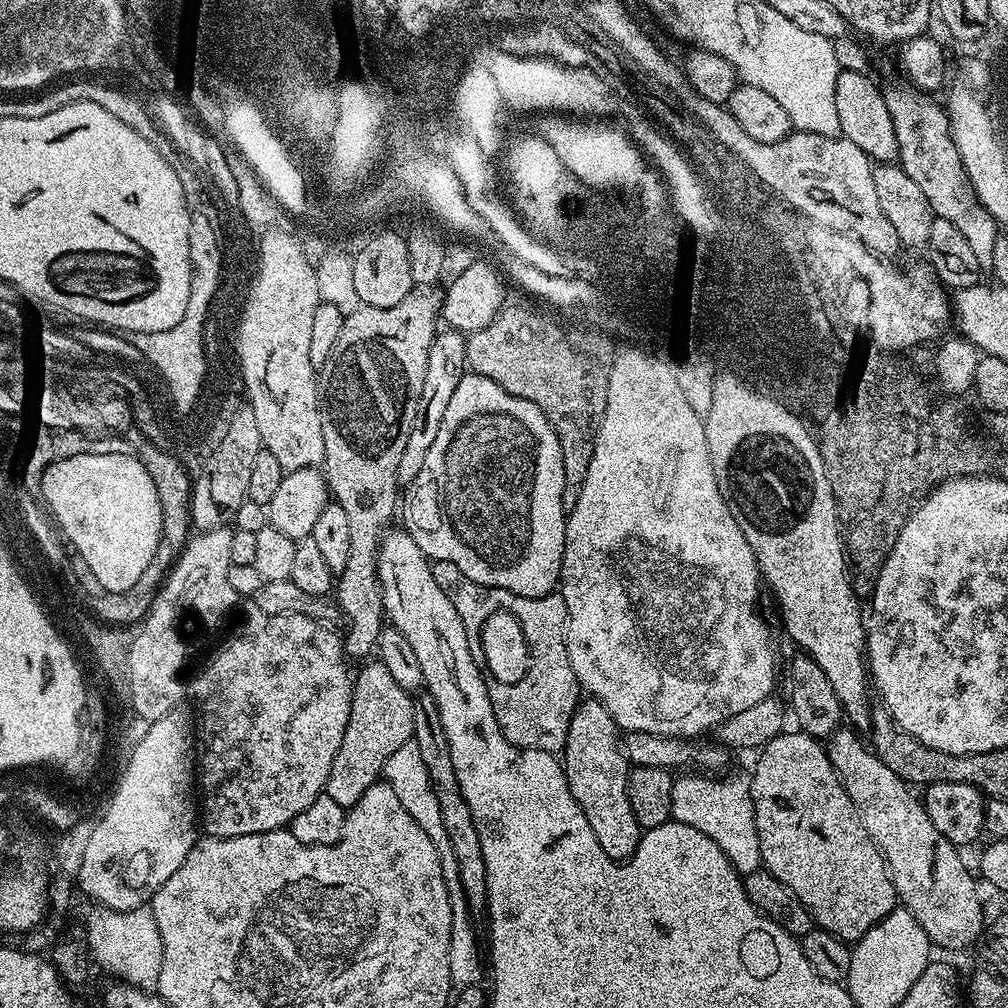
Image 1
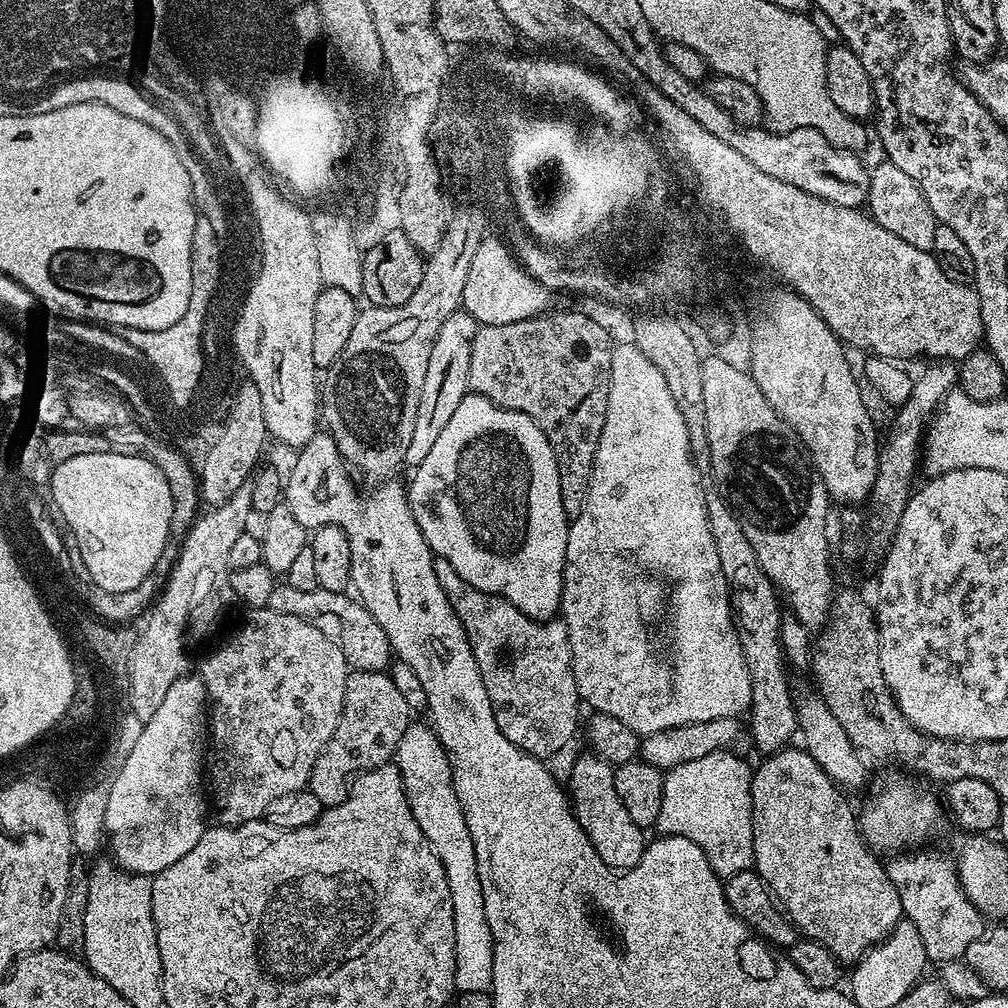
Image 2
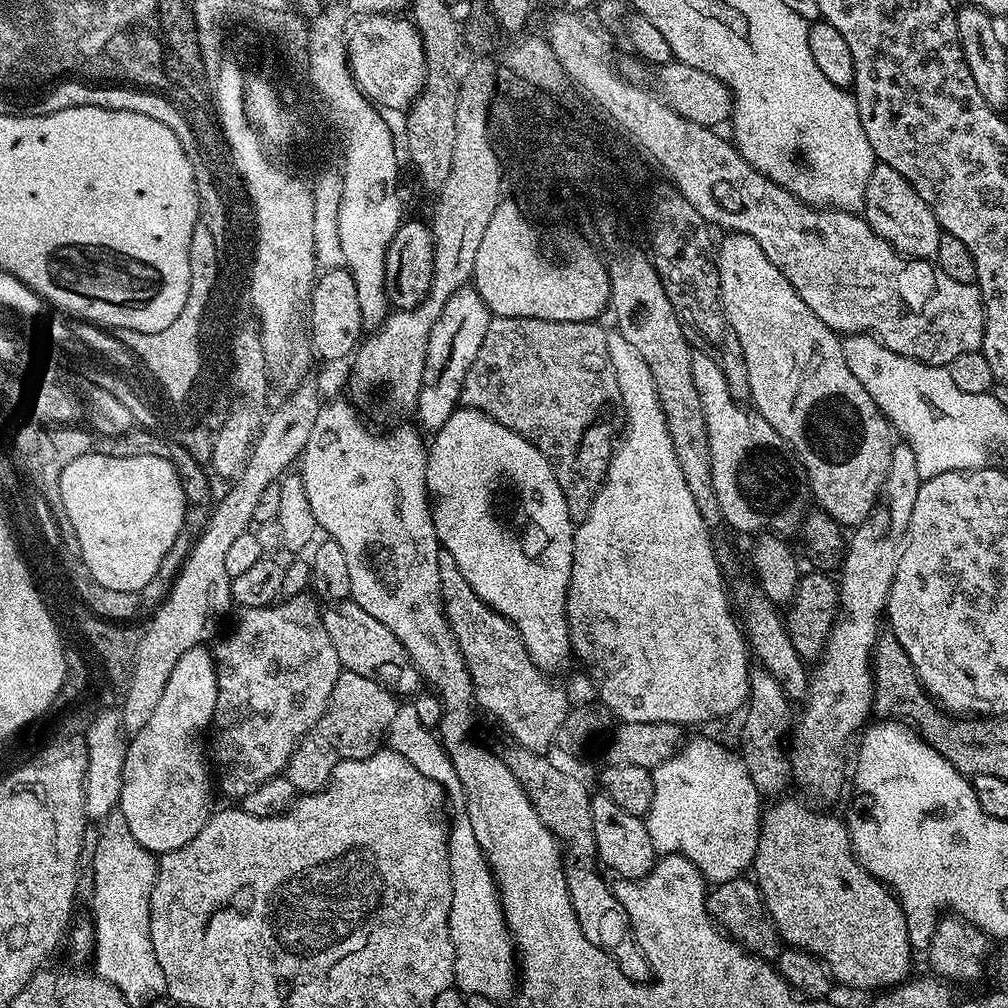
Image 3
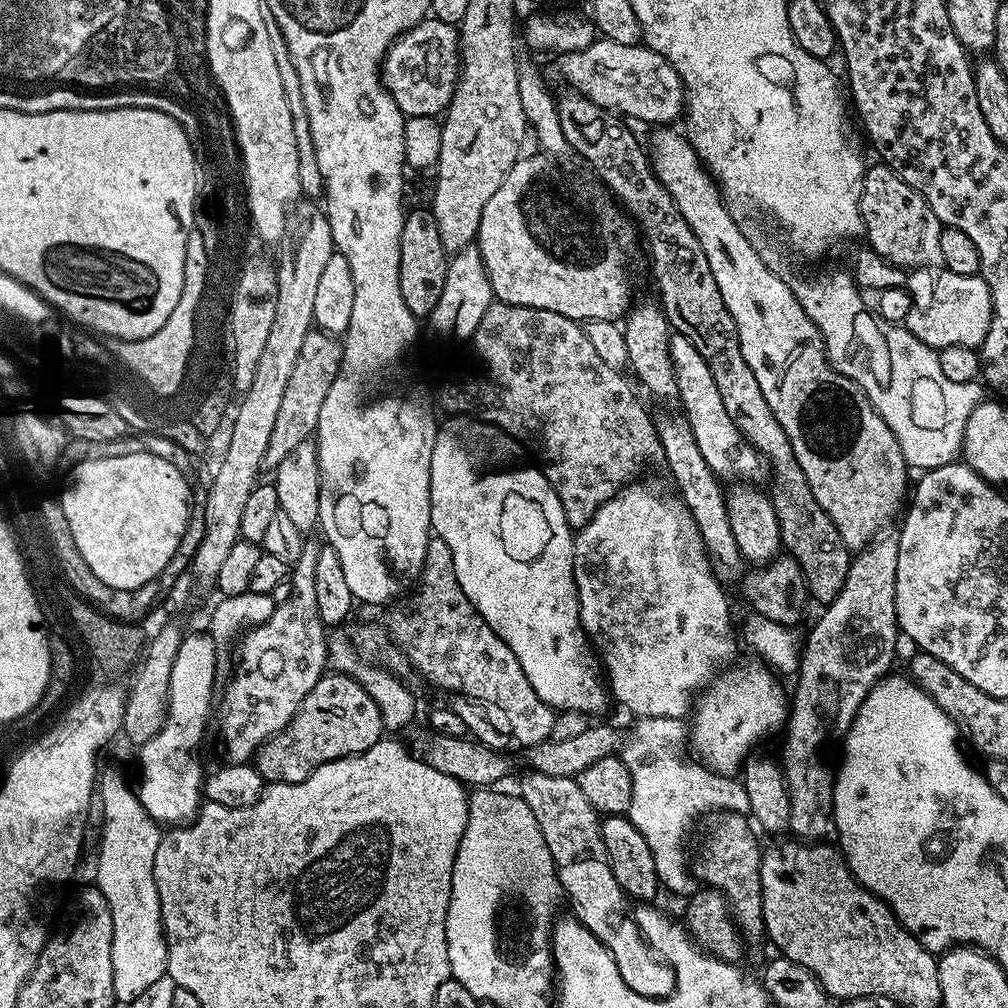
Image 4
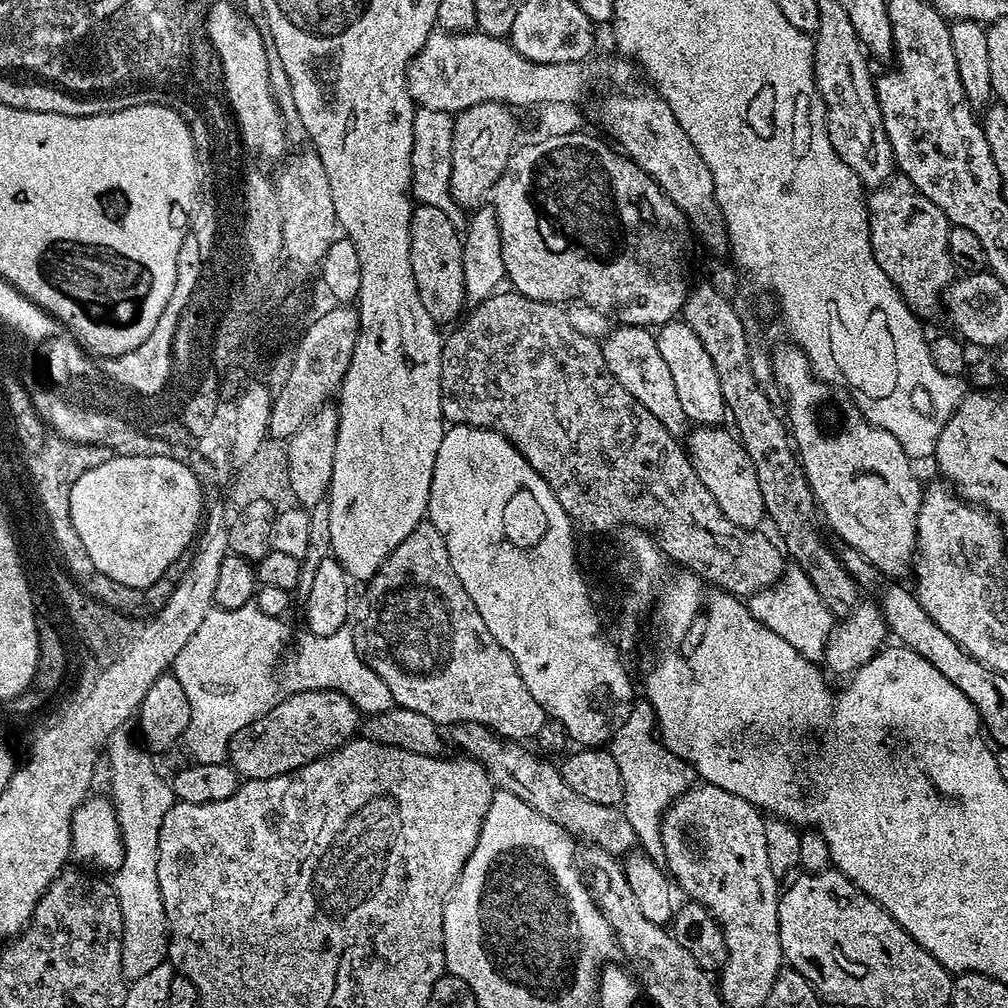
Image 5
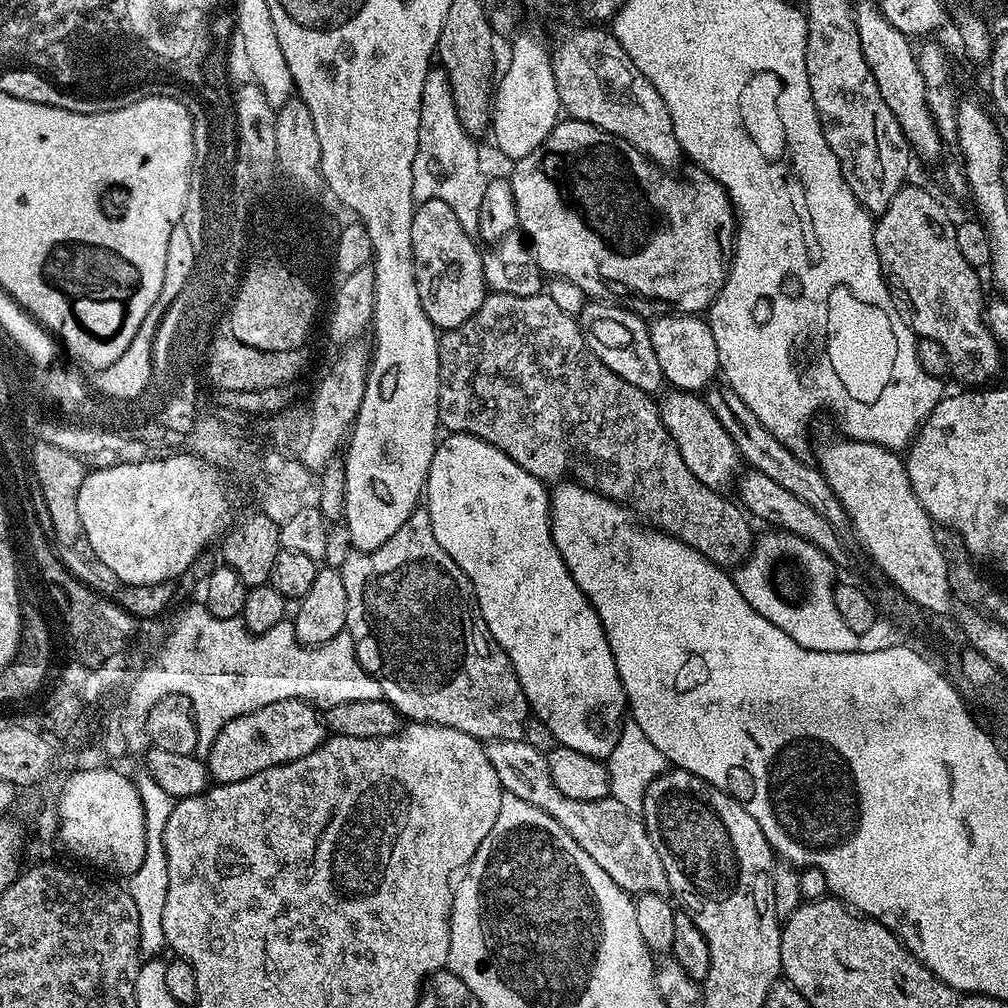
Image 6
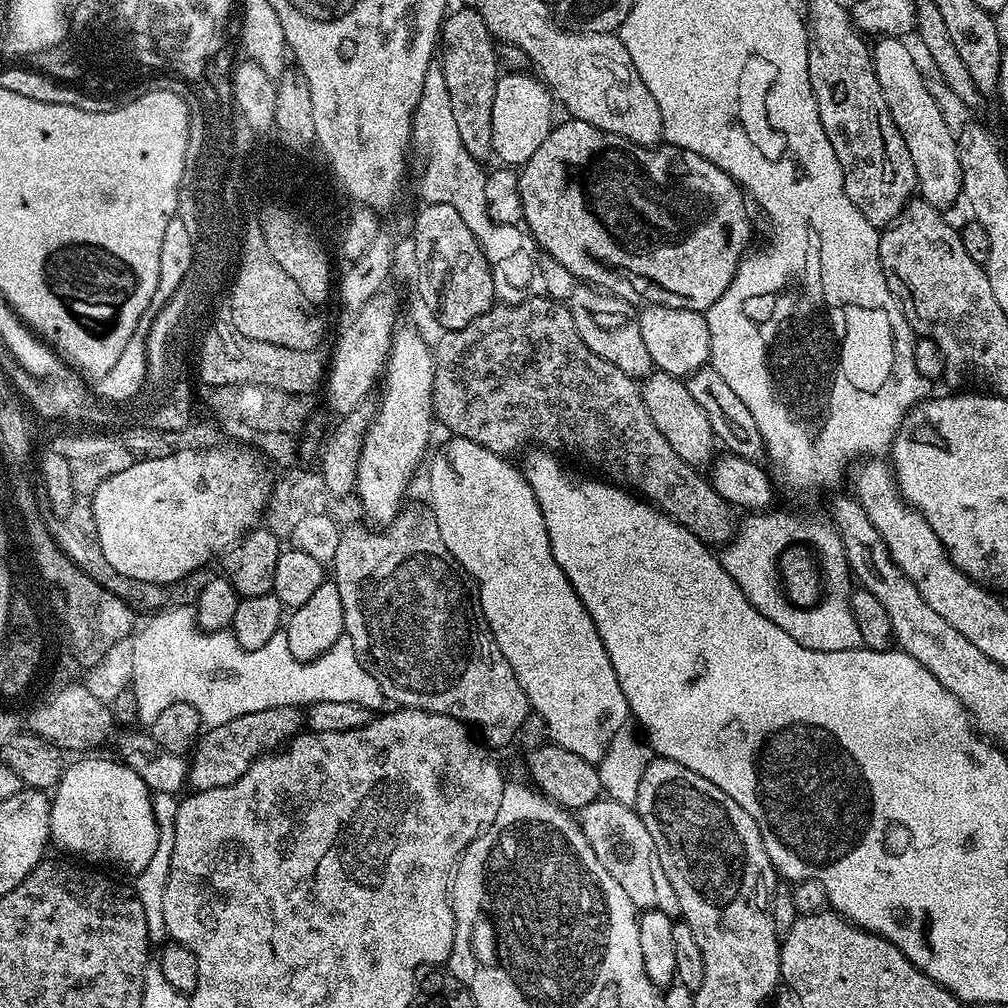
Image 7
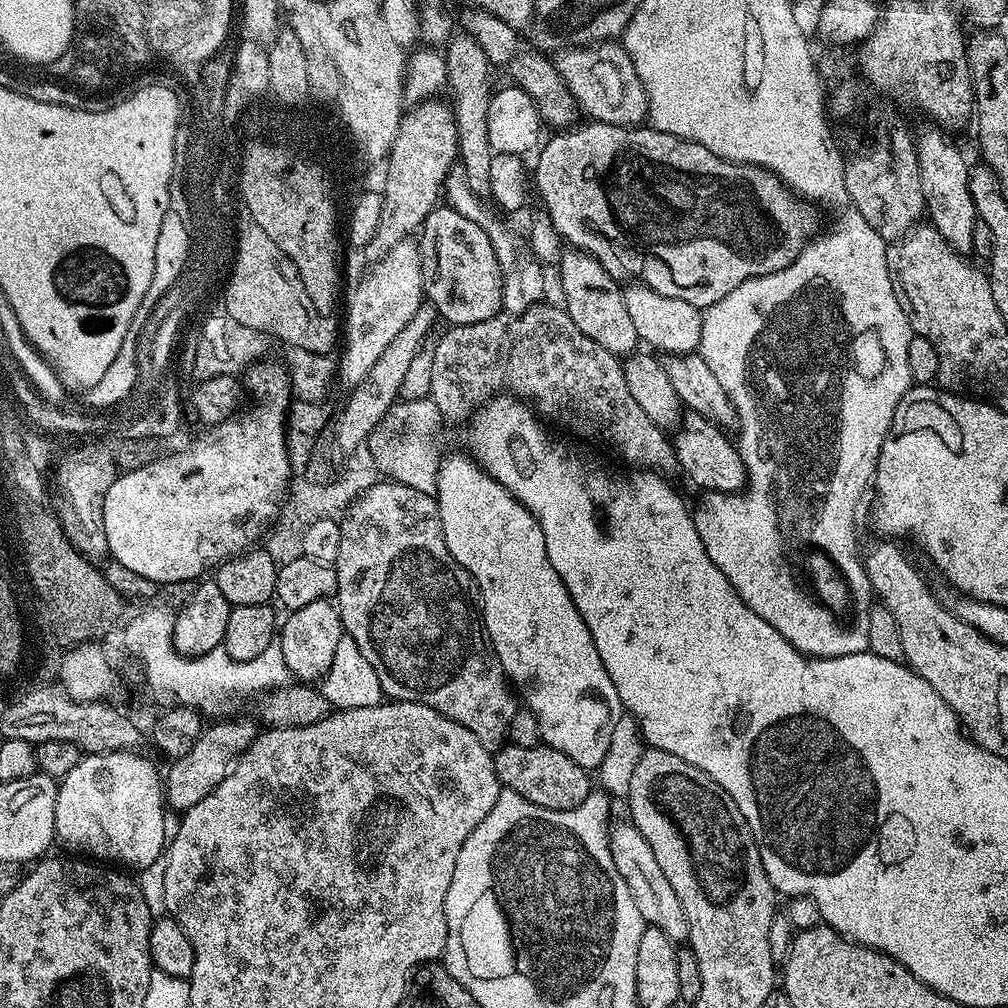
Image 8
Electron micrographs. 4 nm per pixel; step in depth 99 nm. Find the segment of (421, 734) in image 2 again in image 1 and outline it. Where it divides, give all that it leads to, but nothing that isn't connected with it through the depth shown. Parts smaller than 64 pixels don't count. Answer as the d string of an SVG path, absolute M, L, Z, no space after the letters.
M415 740L406 741L402 746L398 746L398 750L394 750L394 754L390 754L382 776L394 790L394 794L398 794L398 802L402 802L402 806L406 806L406 814L410 814L410 818L414 818L414 822L418 822L418 826L422 826L422 830L426 830L426 834L430 834L430 838L440 855L442 874L446 882L446 890L450 898L450 910L452 911L450 978L453 985L480 984L482 980L480 975L483 972L485 975L486 964L485 961L484 964L480 961L480 944L476 941L476 932L472 929L471 922L468 921L470 913L466 894L462 890L462 878L458 876L458 862L454 858L454 850L450 846L450 838L446 832L446 826L442 822L442 810L436 797L436 790L432 786L432 779L428 773L426 762L422 762L422 754L418 754Z

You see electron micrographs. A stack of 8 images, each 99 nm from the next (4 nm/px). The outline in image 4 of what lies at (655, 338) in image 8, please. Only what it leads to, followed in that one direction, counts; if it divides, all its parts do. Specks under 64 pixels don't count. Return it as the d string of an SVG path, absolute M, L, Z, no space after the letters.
M679 334L673 335L670 362L674 366L674 378L678 382L678 402L684 406L682 415L694 434L694 442L698 442L698 450L702 450L702 458L706 458L706 466L710 466L717 478L732 480L728 482L760 482L756 480L763 476L765 479L766 468L760 453L741 436L738 426L730 422L730 414L726 414L726 406L722 406L718 386L714 386L710 366L706 366L702 354L694 350L694 342Z

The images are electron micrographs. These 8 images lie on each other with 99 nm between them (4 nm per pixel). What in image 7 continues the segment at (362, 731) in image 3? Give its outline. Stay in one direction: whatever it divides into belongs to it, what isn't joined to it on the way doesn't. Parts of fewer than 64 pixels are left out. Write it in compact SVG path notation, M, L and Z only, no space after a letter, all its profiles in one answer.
M290 706L254 710L254 714L242 714L242 718L230 718L230 722L222 722L222 726L208 728L190 753L187 787L205 792L238 782L238 778L246 774L248 767L258 757L269 750L277 749L284 741L297 735L301 728L301 709Z

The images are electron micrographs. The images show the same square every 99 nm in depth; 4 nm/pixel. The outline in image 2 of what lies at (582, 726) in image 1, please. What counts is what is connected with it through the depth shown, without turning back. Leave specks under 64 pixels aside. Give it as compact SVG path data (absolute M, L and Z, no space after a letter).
M591 750L585 751L585 756L580 756L573 762L566 788L570 793L572 815L588 833L598 858L602 858L602 862L606 862L606 866L613 870L638 866L646 847L646 832L636 825L634 818L630 818L630 810L626 810L622 798L618 798L613 765L606 763L600 756L595 756Z

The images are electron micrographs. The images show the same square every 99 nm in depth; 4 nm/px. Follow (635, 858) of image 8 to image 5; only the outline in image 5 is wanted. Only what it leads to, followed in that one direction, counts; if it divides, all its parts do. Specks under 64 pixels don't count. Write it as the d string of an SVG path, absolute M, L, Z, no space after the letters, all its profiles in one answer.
M458 722L451 725L450 740L464 751L461 753L477 760L488 771L488 777L499 791L514 794L514 798L522 798L526 806L550 818L550 822L563 828L577 841L585 840L596 848L605 848L616 856L621 855L620 857L631 853L637 847L634 826L630 826L630 822L619 807L611 808L598 802L590 802L590 798L582 798L582 794L570 790L570 786L566 786L562 778L559 767L555 763L550 764L549 759L538 755L531 747L514 740L505 740L503 736L496 735L491 728L478 722Z

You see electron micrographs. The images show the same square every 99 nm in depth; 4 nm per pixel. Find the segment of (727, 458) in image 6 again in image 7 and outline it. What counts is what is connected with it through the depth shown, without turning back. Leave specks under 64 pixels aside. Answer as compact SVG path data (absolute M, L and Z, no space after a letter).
M653 370L643 377L640 393L642 402L646 402L646 414L650 414L650 419L654 421L654 426L658 426L662 438L670 442L674 454L678 454L678 458L682 458L687 464L701 466L700 464L705 463L704 465L707 465L714 454L710 418L706 418L706 412L702 410L702 406L694 402L687 383L679 376L671 376L669 372Z

